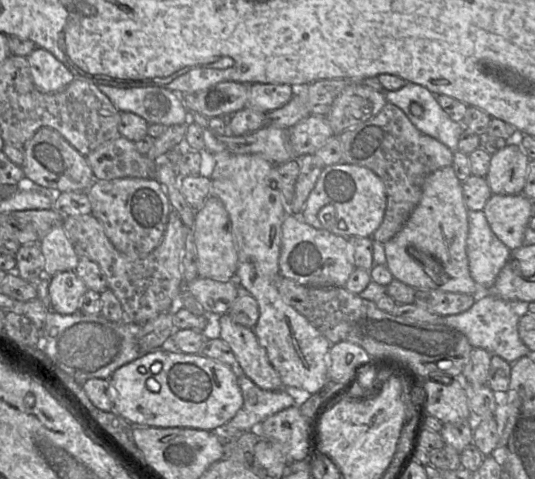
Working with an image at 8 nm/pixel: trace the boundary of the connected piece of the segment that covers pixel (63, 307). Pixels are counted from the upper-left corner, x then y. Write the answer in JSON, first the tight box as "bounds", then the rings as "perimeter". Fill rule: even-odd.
{"bounds":[49,271,88,315],"perimeter":[[[64,271],[50,278],[49,296],[51,309],[69,315],[79,311],[82,298],[88,288],[75,271]]]}

